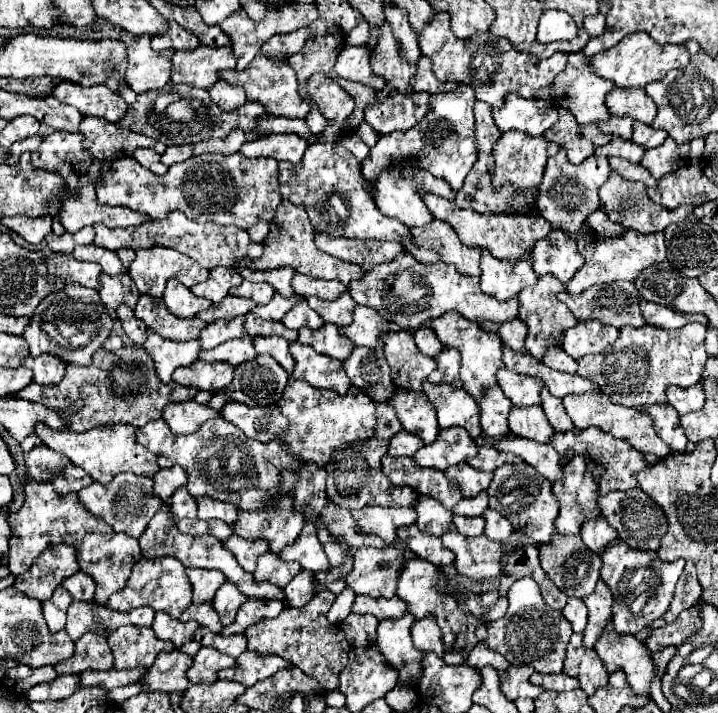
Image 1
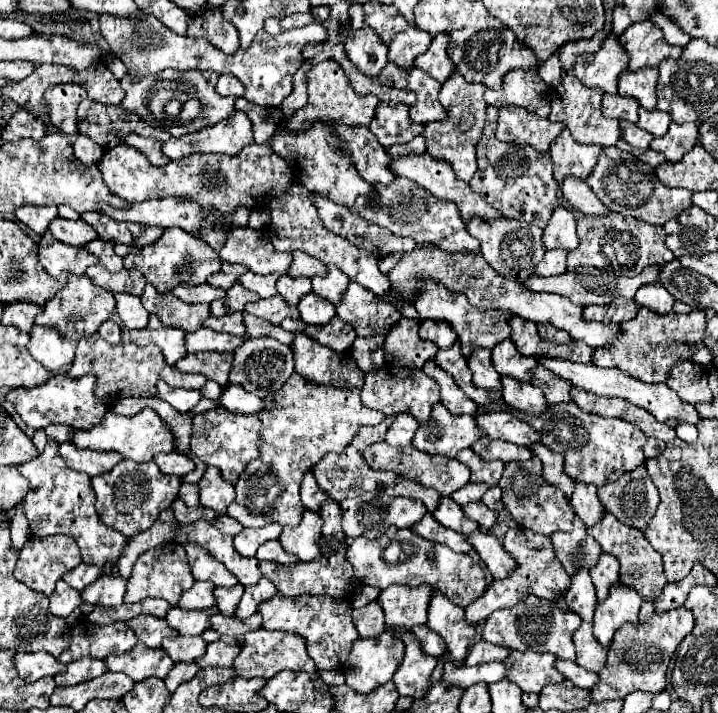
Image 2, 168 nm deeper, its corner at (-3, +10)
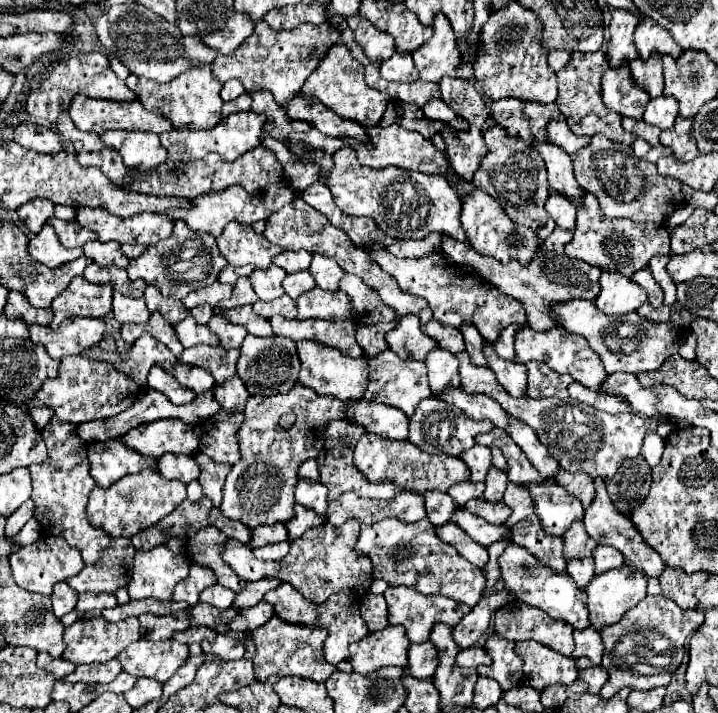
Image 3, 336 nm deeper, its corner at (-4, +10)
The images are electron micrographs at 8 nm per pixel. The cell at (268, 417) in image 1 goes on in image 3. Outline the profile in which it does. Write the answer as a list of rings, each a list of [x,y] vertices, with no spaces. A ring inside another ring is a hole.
[[[236,375],[224,381],[222,385],[214,385],[212,393],[214,393],[214,399],[222,405],[222,409],[230,413],[242,411],[246,405],[246,399],[250,397],[250,393],[246,391],[246,385]]]

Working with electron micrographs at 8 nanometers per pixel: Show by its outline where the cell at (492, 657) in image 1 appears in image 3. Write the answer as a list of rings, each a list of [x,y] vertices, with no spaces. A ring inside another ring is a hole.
[[[472,647],[472,649],[464,649],[464,651],[458,653],[456,665],[458,667],[476,669],[480,665],[490,665],[490,657],[488,657],[488,653],[482,647]]]

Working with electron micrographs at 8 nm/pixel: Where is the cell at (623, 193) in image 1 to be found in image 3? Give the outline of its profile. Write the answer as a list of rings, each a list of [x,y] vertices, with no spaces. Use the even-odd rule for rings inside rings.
[[[596,135],[592,137],[590,145],[570,157],[574,163],[576,181],[584,191],[596,193],[600,209],[608,219],[664,223],[676,209],[684,205],[684,197],[680,197],[680,181],[660,175],[656,165],[636,157],[630,145],[614,143],[602,135]]]

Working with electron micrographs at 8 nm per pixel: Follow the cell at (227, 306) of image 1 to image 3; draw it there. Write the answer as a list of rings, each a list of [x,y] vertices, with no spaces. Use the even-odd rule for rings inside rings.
[[[240,277],[238,283],[234,285],[234,291],[232,291],[232,297],[228,301],[224,301],[220,307],[222,309],[232,309],[232,307],[242,307],[246,303],[256,303],[258,297],[252,289],[252,283],[248,277]]]

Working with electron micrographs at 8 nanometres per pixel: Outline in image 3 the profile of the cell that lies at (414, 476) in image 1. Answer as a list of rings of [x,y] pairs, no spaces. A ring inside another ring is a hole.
[[[362,435],[354,447],[354,465],[360,469],[362,475],[368,477],[372,483],[382,483],[382,481],[392,481],[400,489],[406,491],[448,491],[454,483],[468,481],[470,473],[466,463],[460,457],[450,457],[450,455],[428,455],[420,451],[416,445],[410,441],[386,441],[376,435]]]

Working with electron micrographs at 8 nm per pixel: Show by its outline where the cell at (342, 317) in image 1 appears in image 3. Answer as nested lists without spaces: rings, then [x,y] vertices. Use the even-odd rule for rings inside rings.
[[[312,255],[312,263],[310,263],[308,271],[316,279],[316,285],[320,289],[326,289],[326,291],[336,291],[338,281],[344,275],[340,265],[334,259],[324,257],[324,255]]]

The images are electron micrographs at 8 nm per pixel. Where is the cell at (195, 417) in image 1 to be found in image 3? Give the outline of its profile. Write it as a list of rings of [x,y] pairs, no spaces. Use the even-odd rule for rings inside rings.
[[[154,365],[148,373],[148,385],[160,393],[164,393],[174,405],[186,405],[190,403],[196,395],[190,393],[190,389],[184,389],[168,371],[164,371],[162,367]]]

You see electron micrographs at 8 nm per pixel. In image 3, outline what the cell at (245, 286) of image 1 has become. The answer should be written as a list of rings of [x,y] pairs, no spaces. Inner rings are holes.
[[[270,265],[268,269],[256,269],[250,275],[250,281],[254,285],[256,295],[262,301],[272,301],[272,299],[278,299],[280,295],[284,295],[284,289],[282,289],[284,277],[286,277],[284,269],[276,267],[276,265]]]

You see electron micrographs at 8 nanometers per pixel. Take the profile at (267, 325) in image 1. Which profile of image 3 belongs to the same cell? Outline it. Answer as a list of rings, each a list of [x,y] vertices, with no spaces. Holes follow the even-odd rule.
[[[282,295],[274,301],[256,301],[254,303],[254,313],[258,313],[260,317],[274,317],[274,315],[282,315],[282,317],[288,317],[288,319],[296,319],[296,301],[288,295]]]

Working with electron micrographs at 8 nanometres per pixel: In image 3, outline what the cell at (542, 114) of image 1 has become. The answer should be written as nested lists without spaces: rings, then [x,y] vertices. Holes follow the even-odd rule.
[[[516,1],[508,3],[504,9],[492,9],[488,21],[480,29],[480,57],[474,65],[476,85],[486,97],[494,101],[506,97],[540,103],[556,101],[558,81],[556,73],[548,67],[550,49],[544,47],[540,25],[538,15]]]

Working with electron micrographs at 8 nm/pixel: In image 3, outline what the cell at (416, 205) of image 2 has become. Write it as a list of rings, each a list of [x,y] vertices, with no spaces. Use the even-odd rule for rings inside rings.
[[[342,147],[334,155],[334,167],[328,175],[328,187],[336,205],[352,217],[370,217],[376,225],[394,239],[424,239],[428,233],[438,231],[458,241],[466,241],[466,233],[460,225],[462,203],[444,179],[444,175],[428,175],[420,171],[384,167],[362,167],[352,147]]]

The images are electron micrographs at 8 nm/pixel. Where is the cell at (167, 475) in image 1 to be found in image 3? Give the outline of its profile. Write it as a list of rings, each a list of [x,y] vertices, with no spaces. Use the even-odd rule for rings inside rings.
[[[162,455],[158,459],[158,469],[166,479],[178,479],[182,483],[190,483],[200,475],[200,467],[196,465],[192,455]]]

